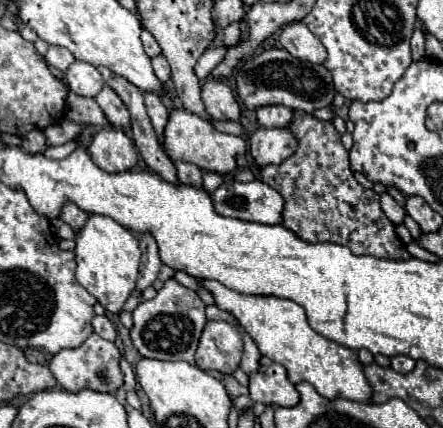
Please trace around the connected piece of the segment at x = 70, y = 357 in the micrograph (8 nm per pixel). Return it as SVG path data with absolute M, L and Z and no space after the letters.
M93 333L91 337L85 339L85 343L81 347L59 351L49 361L49 369L55 375L57 383L65 391L93 389L93 391L103 391L103 393L115 393L123 385L123 373L119 369L119 357L121 357L121 351L117 349L115 343L105 341Z

